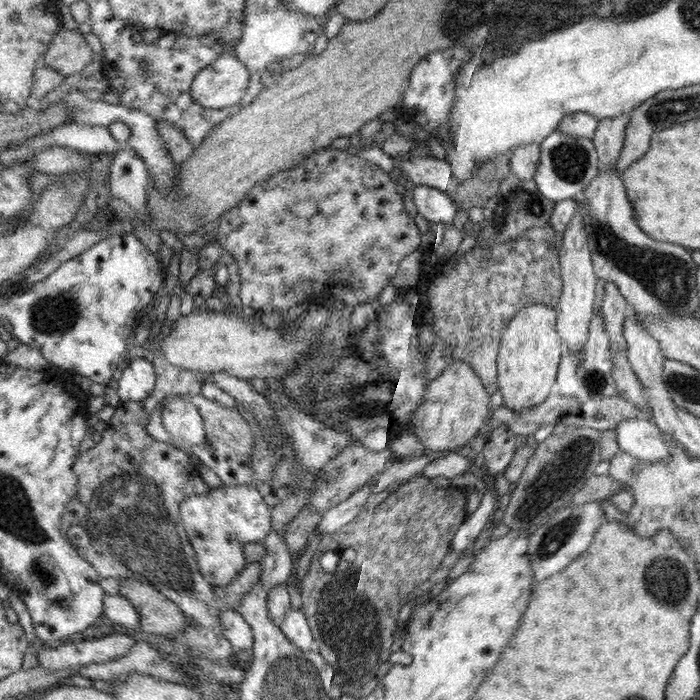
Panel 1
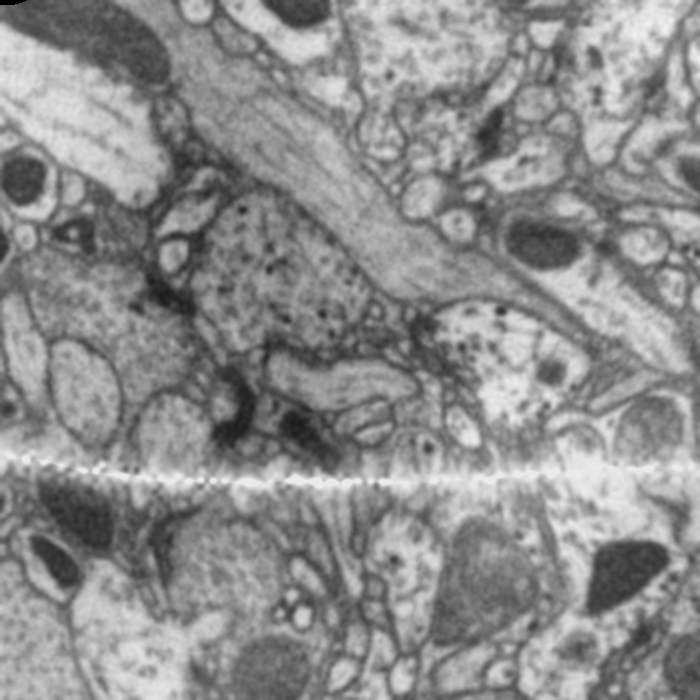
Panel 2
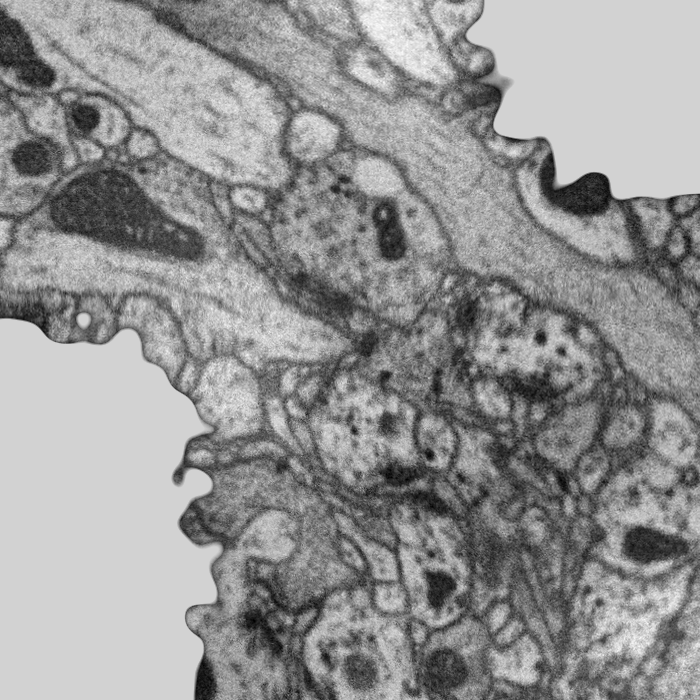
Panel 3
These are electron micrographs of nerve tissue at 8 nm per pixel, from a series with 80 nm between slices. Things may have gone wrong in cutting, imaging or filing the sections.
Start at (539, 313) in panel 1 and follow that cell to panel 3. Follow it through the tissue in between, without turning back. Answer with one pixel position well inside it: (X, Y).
(153, 352)

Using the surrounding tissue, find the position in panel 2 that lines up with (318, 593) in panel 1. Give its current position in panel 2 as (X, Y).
(314, 646)

